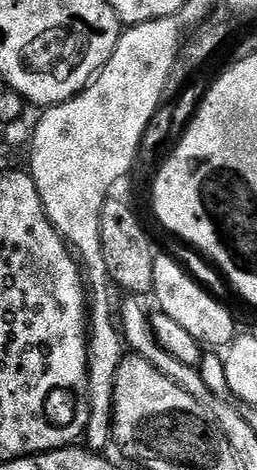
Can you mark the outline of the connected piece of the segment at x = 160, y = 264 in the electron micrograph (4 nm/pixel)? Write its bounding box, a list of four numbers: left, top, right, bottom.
[151,255,239,349]

